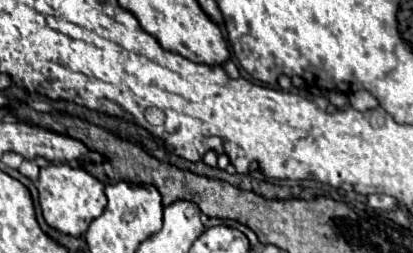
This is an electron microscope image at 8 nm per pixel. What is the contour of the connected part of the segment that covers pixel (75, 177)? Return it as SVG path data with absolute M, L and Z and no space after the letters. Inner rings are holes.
M67 163L47 165L41 169L35 185L39 189L39 205L43 209L45 221L57 231L73 237L83 235L91 225L91 221L99 217L107 205L103 183L95 179L91 173L87 173L83 167L71 167Z

